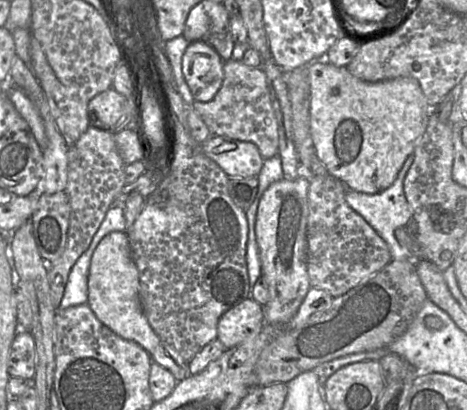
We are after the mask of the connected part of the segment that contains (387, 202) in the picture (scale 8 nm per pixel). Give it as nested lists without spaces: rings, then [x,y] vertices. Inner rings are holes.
[[[411,154],[405,160],[393,184],[382,192],[376,194],[366,194],[354,190],[349,190],[346,193],[346,201],[348,205],[355,212],[361,215],[366,220],[366,222],[377,232],[377,234],[386,242],[392,260],[412,259],[411,252],[398,242],[395,236],[395,230],[398,227],[407,225],[412,220],[412,210],[405,197],[403,183],[413,161],[414,156]]]

